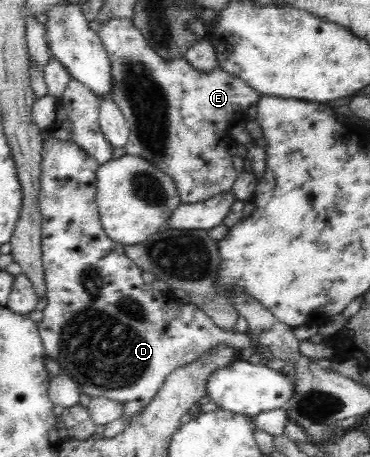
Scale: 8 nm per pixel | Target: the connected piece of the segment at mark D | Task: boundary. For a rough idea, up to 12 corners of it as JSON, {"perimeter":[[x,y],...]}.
{"perimeter":[[45,136],[44,353],[123,404],[248,333],[145,283],[79,144]]}

